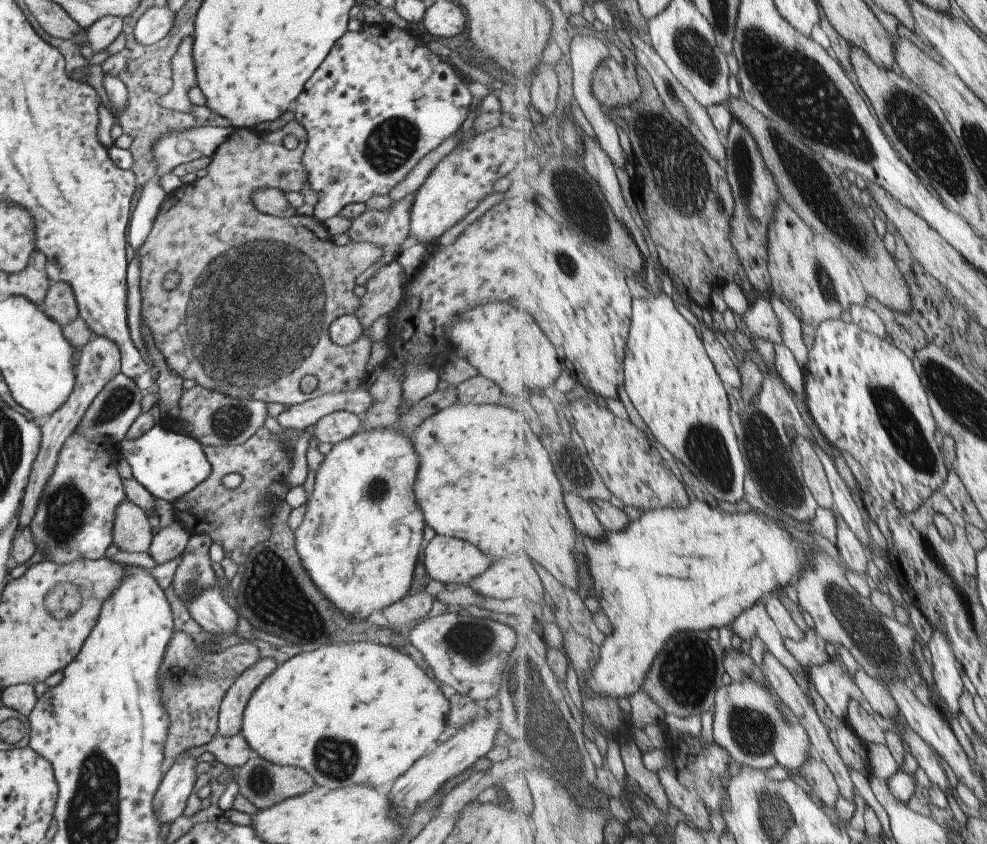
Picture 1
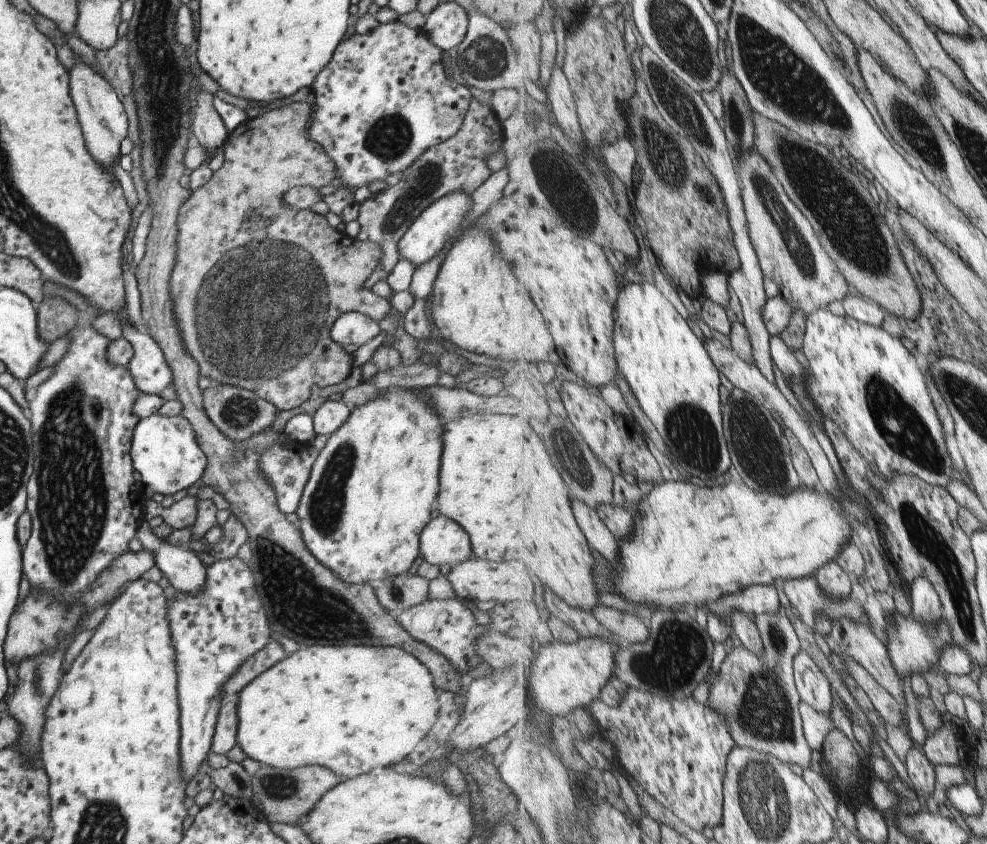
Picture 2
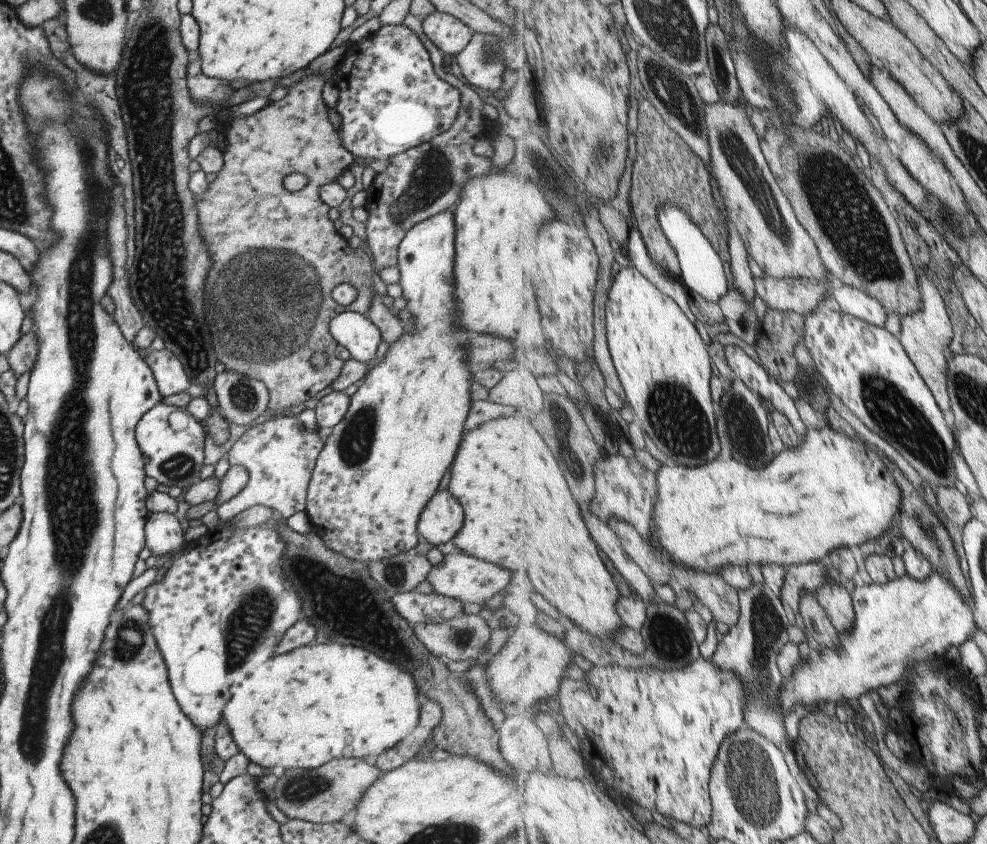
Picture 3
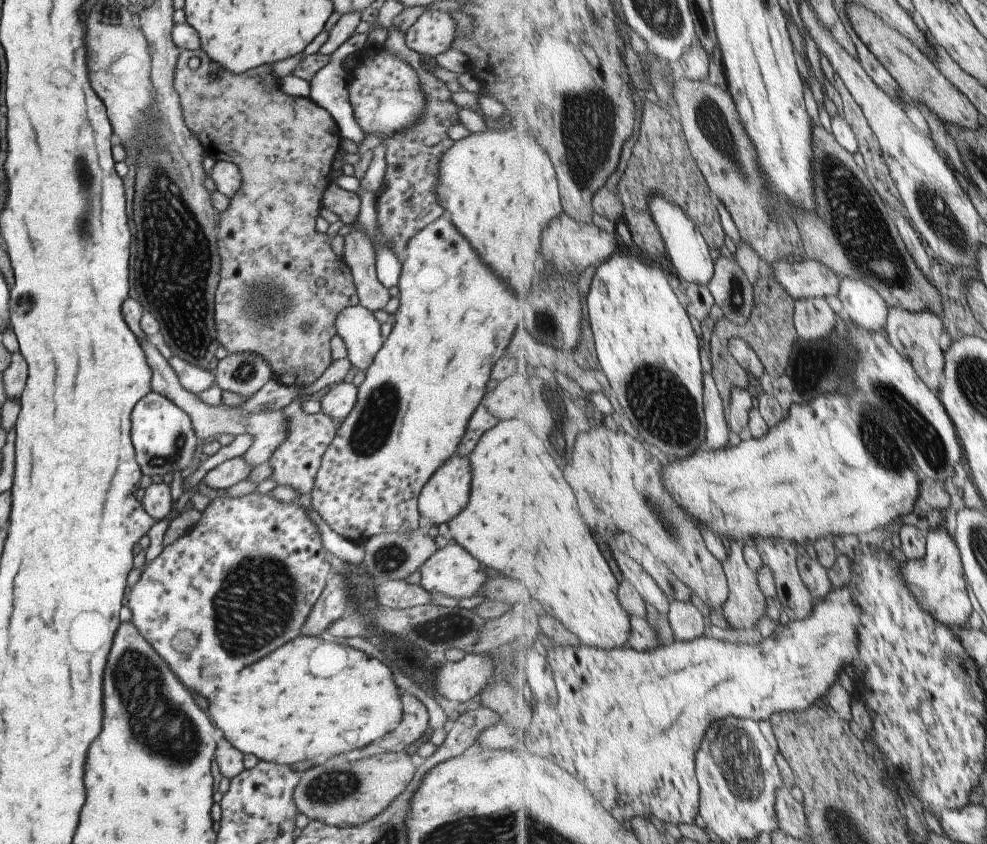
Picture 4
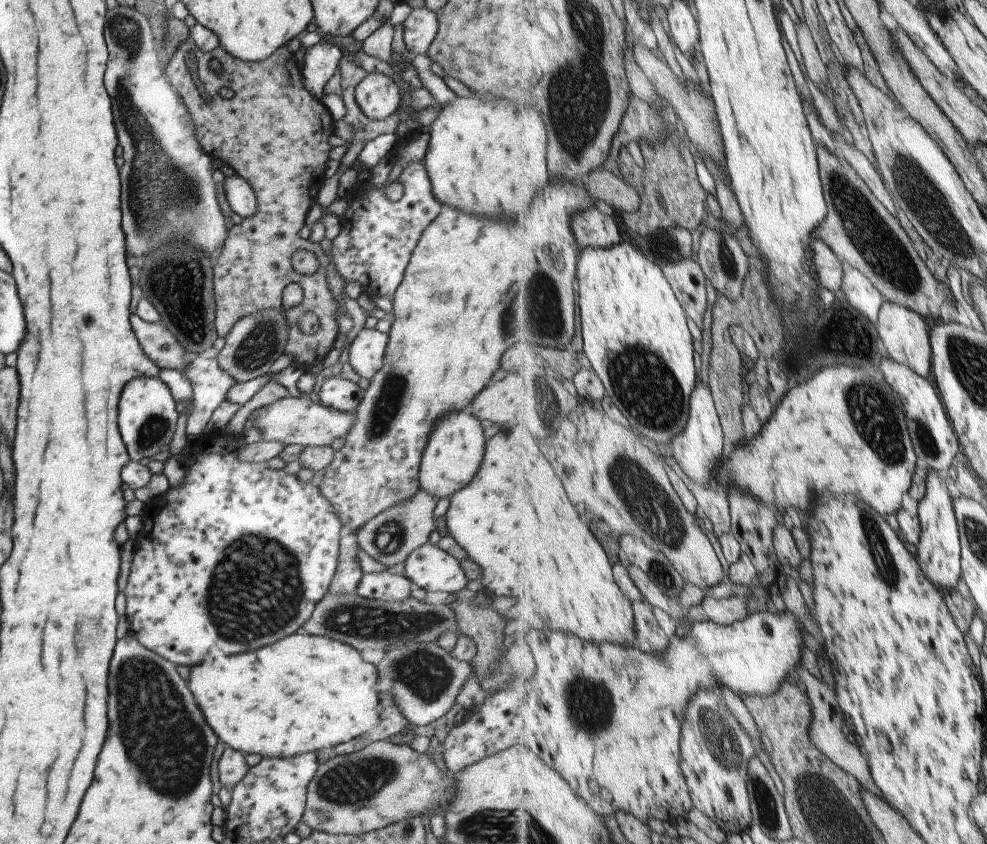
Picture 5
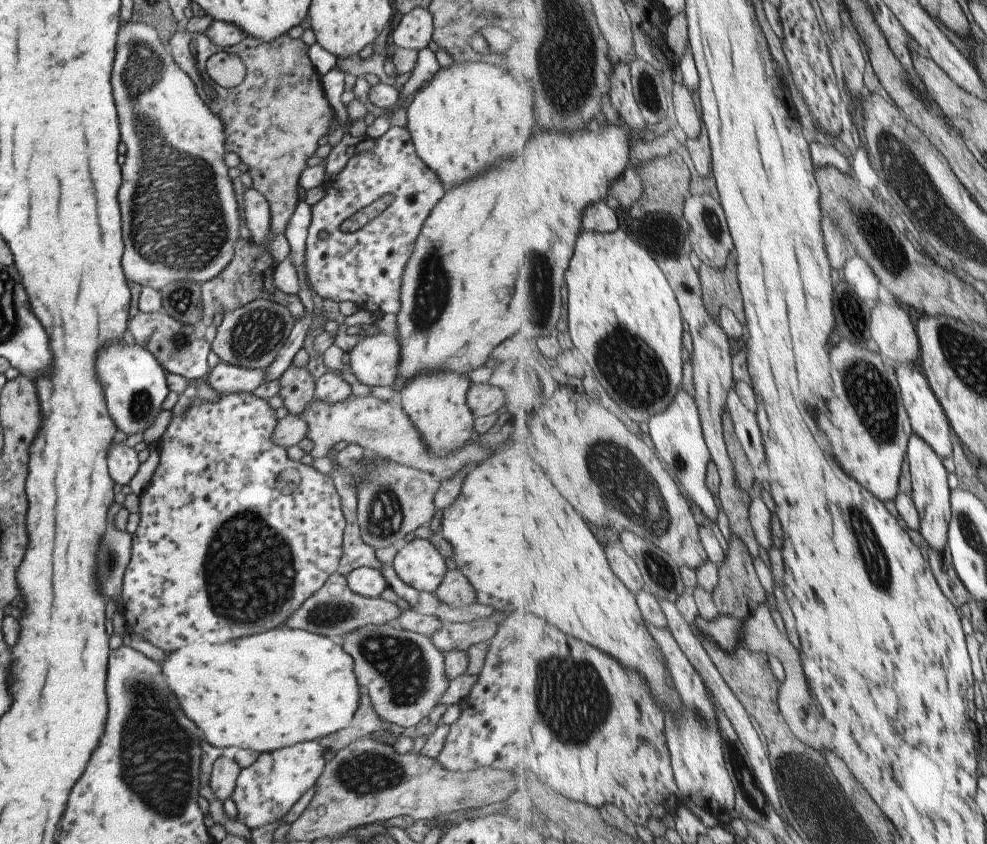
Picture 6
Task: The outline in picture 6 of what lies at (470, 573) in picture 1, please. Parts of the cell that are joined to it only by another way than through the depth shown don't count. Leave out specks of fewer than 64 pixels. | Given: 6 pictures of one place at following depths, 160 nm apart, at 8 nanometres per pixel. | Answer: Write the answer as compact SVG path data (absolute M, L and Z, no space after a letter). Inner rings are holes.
M421 373L399 387L398 396L403 412L418 432L425 449L435 457L448 457L463 449L472 436L474 414L466 403L466 390L470 381L467 376L454 373Z

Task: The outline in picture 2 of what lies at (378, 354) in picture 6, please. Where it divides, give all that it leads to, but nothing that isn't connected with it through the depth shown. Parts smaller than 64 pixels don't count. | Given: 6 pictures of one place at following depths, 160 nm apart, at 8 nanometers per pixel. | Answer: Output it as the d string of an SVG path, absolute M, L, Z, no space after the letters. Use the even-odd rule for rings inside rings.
M357 311L340 314L331 325L330 337L341 346L361 346L371 340L381 328L377 320Z

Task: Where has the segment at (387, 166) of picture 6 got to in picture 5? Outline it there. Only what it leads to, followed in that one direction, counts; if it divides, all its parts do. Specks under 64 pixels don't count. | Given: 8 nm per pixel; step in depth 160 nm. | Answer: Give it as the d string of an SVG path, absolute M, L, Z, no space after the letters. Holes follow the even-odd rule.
M412 162L403 168L400 176L393 182L385 182L383 189L376 190L373 184L363 186L355 182L345 194L348 202L347 210L340 223L340 232L332 241L331 253L334 258L336 272L342 280L357 280L361 291L371 298L385 295L391 298L397 285L401 282L405 265L408 263L411 251L419 240L421 231L433 220L440 211L440 202L431 194L430 182L426 175L423 162ZM391 183L401 183L404 193L398 201L391 202L384 195L384 188Z

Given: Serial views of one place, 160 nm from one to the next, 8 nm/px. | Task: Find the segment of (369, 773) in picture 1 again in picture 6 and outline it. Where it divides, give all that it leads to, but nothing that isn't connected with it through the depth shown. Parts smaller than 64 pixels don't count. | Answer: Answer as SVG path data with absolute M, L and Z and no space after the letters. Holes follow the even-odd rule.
M287 626L225 644L187 645L167 653L167 657L159 665L164 681L179 700L185 716L201 730L203 741L220 749L233 746L268 753L297 743L318 741L348 727L359 704L353 659L342 646L329 637Z

